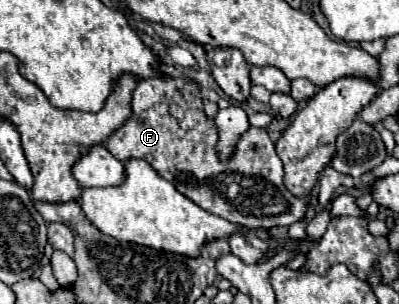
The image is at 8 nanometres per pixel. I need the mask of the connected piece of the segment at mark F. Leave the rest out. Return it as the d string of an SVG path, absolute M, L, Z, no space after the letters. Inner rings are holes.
M159 75L143 79L137 85L133 93L133 117L107 139L105 147L121 161L145 159L163 179L173 183L179 193L207 213L219 215L231 223L269 231L277 225L293 225L303 219L307 201L297 199L287 189L283 191L283 165L265 129L249 127L227 161L217 157L217 139L215 121L203 111L201 87L189 79ZM171 103L179 103L185 109L181 123L169 115L167 107ZM233 183L239 187L239 193L231 199L229 187Z

